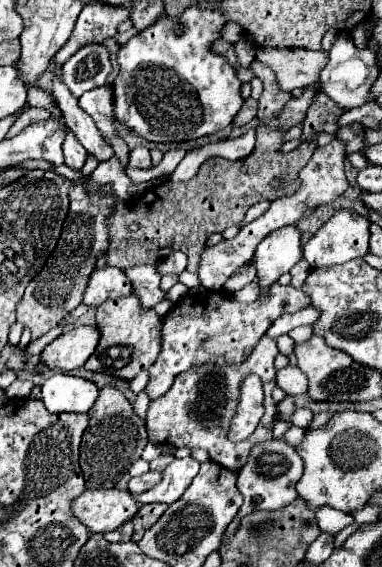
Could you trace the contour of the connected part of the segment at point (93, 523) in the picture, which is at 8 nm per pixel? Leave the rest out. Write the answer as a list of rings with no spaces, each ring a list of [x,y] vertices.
[[[86,489],[74,503],[74,515],[92,533],[114,531],[126,521],[130,521],[140,505],[130,495],[130,491],[120,489]]]

